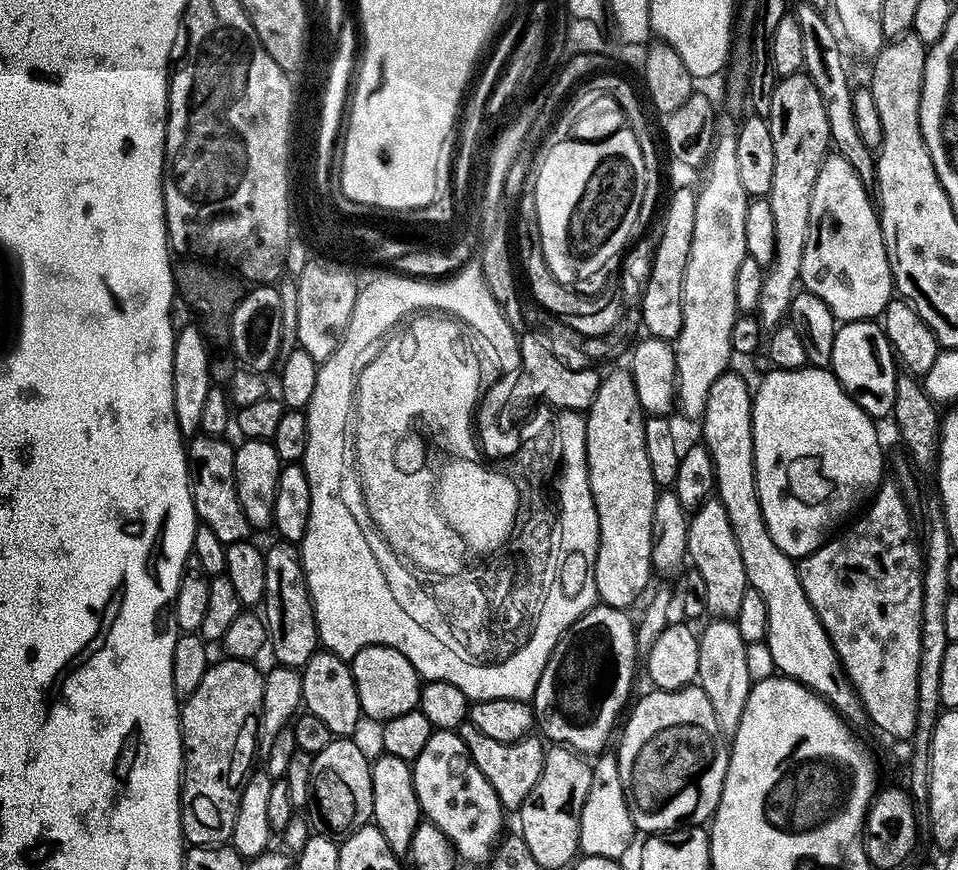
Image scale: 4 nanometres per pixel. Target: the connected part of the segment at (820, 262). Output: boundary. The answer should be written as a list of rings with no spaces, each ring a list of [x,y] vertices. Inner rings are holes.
[[[839,154],[829,155],[825,160],[820,177],[816,183],[816,203],[810,214],[810,232],[806,238],[806,252],[802,258],[803,287],[812,292],[836,316],[837,321],[844,324],[857,324],[859,320],[879,321],[888,304],[894,299],[892,267],[888,261],[888,251],[884,245],[884,228],[880,224],[880,212],[874,205],[873,197],[868,197],[869,190],[860,180],[860,176],[852,168],[850,162]]]

